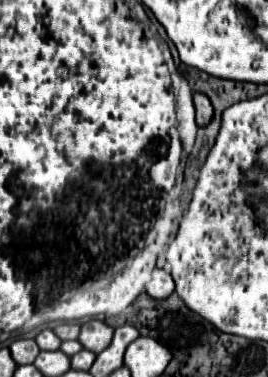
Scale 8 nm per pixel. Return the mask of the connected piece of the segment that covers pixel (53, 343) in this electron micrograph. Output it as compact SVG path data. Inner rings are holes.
M43 330L43 332L39 332L39 336L35 338L35 342L37 342L37 346L39 346L41 350L57 350L57 348L61 346L61 340L53 334L53 330Z

